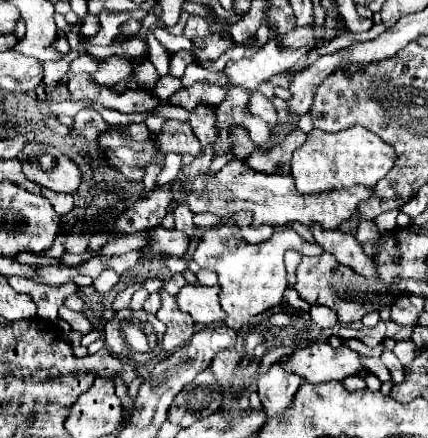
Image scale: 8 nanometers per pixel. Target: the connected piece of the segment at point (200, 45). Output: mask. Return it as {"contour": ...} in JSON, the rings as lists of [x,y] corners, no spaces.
{"contour":[[[219,33],[193,41],[193,51],[197,51],[200,62],[217,59],[221,53],[225,53],[231,47],[237,47],[237,43],[231,37],[221,37]]]}

